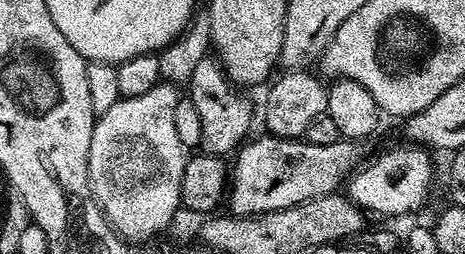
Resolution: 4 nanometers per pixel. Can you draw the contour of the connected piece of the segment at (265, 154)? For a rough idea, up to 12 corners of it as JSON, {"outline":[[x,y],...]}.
{"outline":[[255,136],[233,158],[229,212],[337,193],[364,161],[349,139]]}

